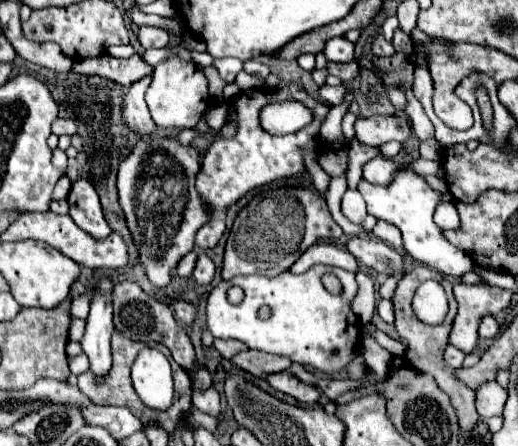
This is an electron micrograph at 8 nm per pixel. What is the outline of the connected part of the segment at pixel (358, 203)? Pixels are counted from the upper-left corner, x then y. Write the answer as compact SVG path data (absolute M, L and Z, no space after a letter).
M347 189L343 199L341 199L341 211L347 219L351 219L355 224L361 224L367 216L366 203L359 193L352 189Z

